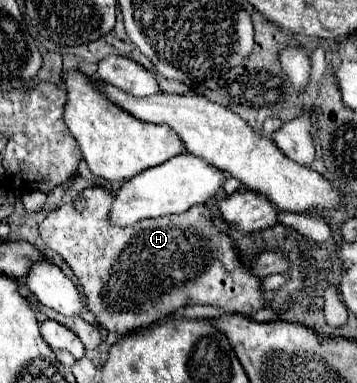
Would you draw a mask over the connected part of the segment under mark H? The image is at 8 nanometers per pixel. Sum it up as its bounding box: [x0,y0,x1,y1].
[39,187,265,335]

